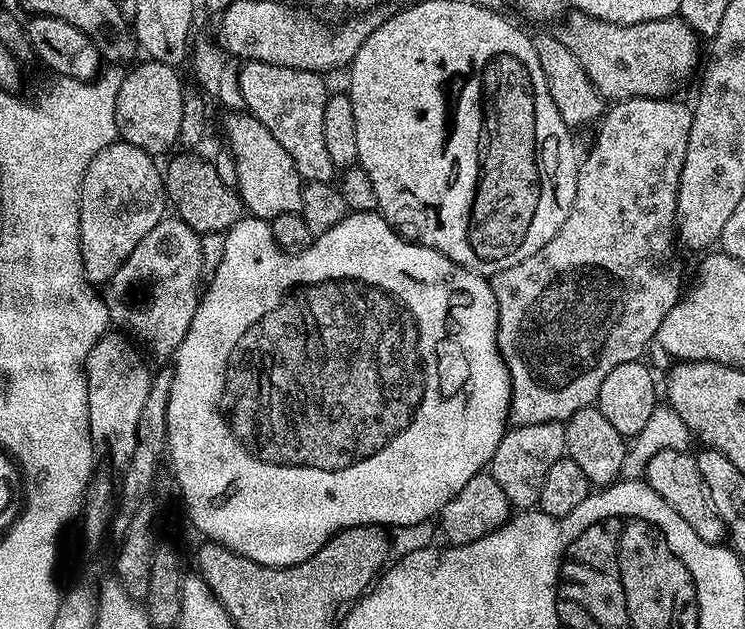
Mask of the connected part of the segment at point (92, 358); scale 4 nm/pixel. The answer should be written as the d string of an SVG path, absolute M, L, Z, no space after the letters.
M105 334L84 363L88 377L88 428L93 441L112 455L114 463L124 466L134 454L138 418L142 414L142 402L150 394L153 373L144 365L141 349L127 335L112 335Z

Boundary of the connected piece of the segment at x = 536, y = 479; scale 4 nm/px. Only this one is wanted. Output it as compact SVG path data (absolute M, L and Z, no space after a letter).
M542 422L538 426L515 426L505 431L504 437L492 455L490 474L498 486L502 486L502 494L512 503L513 509L532 510L540 503L542 482L546 482L546 473L550 466L565 455L564 424L560 422Z

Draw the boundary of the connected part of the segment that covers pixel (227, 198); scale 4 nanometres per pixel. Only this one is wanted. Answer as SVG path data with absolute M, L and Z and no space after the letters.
M188 150L181 153L181 156L176 156L169 162L168 168L166 164L162 172L169 205L175 208L175 215L180 220L201 235L226 232L243 215L244 207L239 195L218 178L218 170L211 159L203 160L200 156L192 156L196 154Z

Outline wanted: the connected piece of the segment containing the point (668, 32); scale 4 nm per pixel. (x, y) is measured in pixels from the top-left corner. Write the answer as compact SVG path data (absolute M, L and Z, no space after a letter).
M572 10L563 17L563 20L564 25L558 29L560 41L568 47L570 54L574 54L574 58L578 58L590 82L594 82L594 86L608 102L628 100L632 96L671 97L691 78L696 63L698 63L697 68L701 63L701 37L697 36L693 28L680 19L679 15L637 24L611 24L585 12Z

